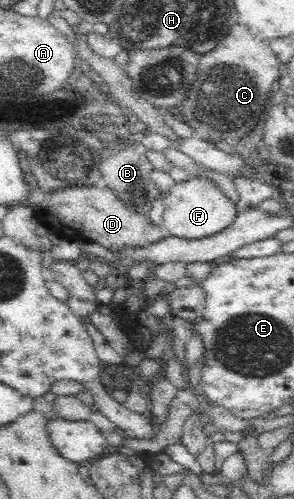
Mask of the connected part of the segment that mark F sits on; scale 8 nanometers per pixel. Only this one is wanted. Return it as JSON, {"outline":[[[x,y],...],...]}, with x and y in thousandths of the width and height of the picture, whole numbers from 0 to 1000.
{"outline":[[[673,355],[592,367],[558,385],[561,423],[548,445],[585,473],[626,481],[680,481],[748,467],[806,435],[803,405],[755,385],[728,363]]]}

